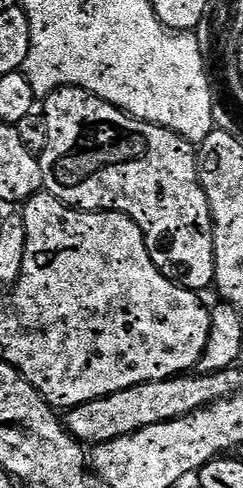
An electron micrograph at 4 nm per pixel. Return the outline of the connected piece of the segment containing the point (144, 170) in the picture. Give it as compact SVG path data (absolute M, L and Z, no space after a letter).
M60 88L57 92L50 93L46 100L47 103L43 105L45 108L42 108L42 114L48 123L49 133L53 137L72 136L72 140L64 140L61 144L49 143L47 152L39 157L40 169L44 175L43 191L49 196L58 198L69 208L77 208L79 212L122 212L127 214L144 232L144 241L148 247L148 253L154 262L154 266L160 268L160 273L177 282L186 281L186 287L197 294L203 293L203 288L211 289L216 283L216 238L212 227L212 211L208 205L204 188L200 185L198 152L193 141L184 139L177 132L171 132L168 128L159 128L158 125L145 120L136 120L127 112L121 112L119 108L115 108L110 102L98 100L92 92L87 92L81 88Z

